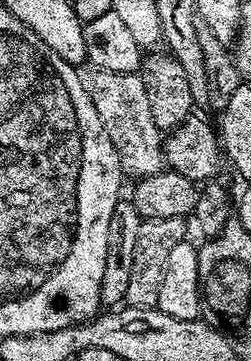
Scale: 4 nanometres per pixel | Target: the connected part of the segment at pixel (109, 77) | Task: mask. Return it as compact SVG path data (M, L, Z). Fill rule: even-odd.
M96 70L91 74L90 91L94 110L98 110L98 118L102 118L102 126L110 142L114 142L121 173L137 181L165 171L162 129L154 122L154 114L150 114L150 98L146 98L143 75L114 70Z

